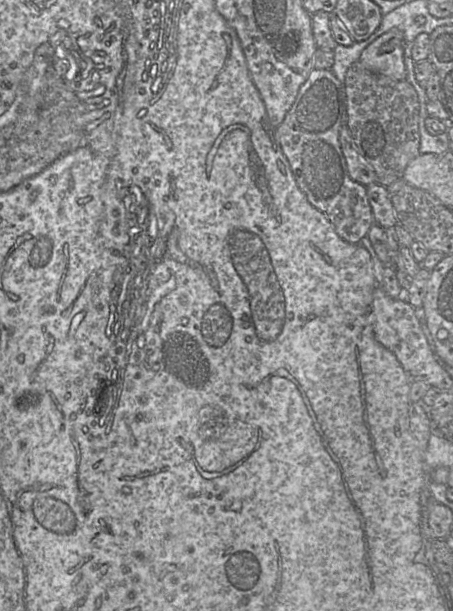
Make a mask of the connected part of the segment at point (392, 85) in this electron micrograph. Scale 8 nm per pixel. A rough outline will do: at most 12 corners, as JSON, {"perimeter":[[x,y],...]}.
{"perimeter":[[346,73],[350,177],[389,186],[420,155],[407,80]]}

